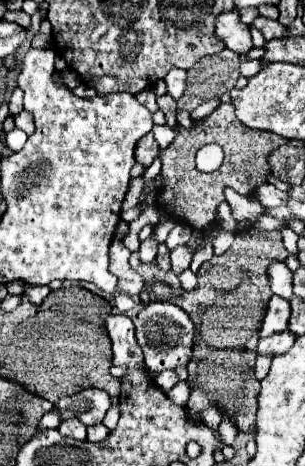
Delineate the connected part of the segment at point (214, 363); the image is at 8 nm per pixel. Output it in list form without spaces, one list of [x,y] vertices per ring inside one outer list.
[[[253,228],[237,232],[231,248],[233,250],[229,250],[221,256],[213,256],[207,262],[209,266],[199,268],[199,272],[197,272],[199,284],[195,290],[175,292],[173,286],[155,280],[151,284],[151,292],[155,294],[157,300],[167,300],[167,302],[173,302],[179,308],[183,308],[195,324],[195,346],[193,346],[191,362],[189,362],[191,372],[187,378],[187,382],[191,384],[191,396],[189,396],[187,408],[203,412],[209,406],[217,406],[223,416],[233,418],[237,422],[237,428],[241,434],[251,434],[251,432],[255,432],[255,414],[257,414],[257,396],[259,396],[259,380],[255,380],[255,374],[253,374],[255,358],[257,358],[255,348],[259,342],[259,328],[261,328],[261,320],[265,316],[265,306],[267,306],[269,298],[273,296],[273,292],[269,290],[269,284],[267,284],[267,264],[275,258],[287,258],[289,252],[285,250],[281,234],[277,230],[273,230],[269,234],[261,234],[261,232],[255,232]]]

